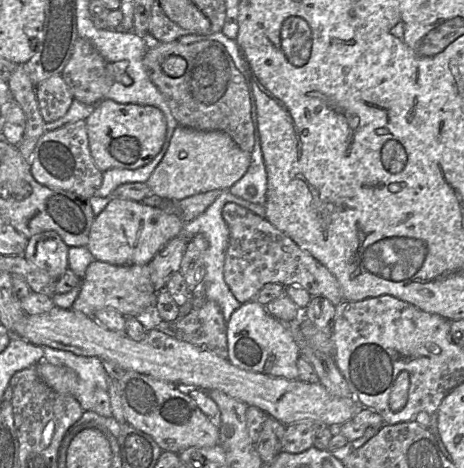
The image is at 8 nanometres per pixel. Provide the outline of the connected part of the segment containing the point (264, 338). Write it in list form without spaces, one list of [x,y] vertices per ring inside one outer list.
[[[256,300],[243,303],[227,322],[228,360],[248,371],[286,379],[298,379],[297,360],[300,351],[292,333],[282,321],[270,315]]]

